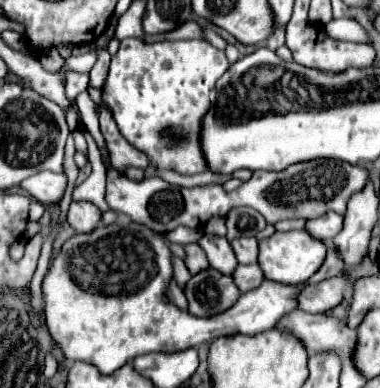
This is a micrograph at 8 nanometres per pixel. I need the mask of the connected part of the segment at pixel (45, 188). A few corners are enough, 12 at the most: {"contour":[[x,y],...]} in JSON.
{"contour":[[38,172],[20,184],[34,200],[62,198],[66,176]]}

